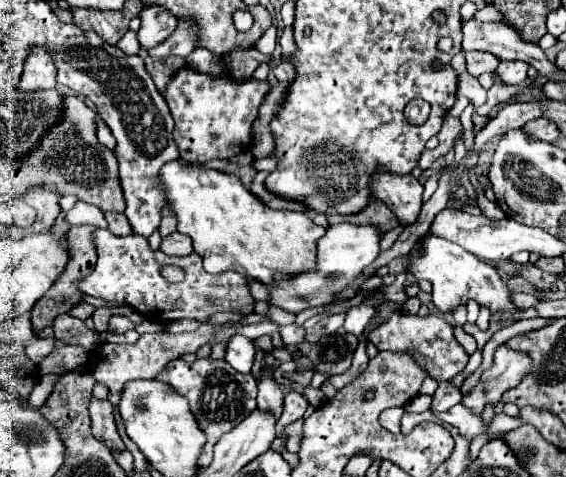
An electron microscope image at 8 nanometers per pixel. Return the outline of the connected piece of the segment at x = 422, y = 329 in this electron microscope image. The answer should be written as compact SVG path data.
M397 312L389 318L389 322L385 322L383 326L377 326L371 332L371 342L381 352L387 350L387 352L405 352L405 354L409 354L439 384L439 388L433 396L435 398L433 410L445 412L451 406L461 402L461 390L455 384L451 384L451 380L467 366L469 356L465 354L461 344L455 340L453 328L443 320L443 316L429 314L427 318L419 318L419 316L405 316L405 314Z

